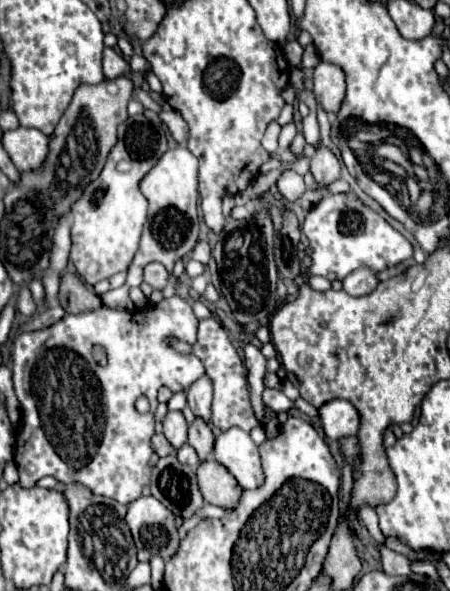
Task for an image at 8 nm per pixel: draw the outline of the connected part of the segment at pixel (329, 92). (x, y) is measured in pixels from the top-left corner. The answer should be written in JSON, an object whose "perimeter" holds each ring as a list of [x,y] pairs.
{"perimeter":[[[319,63],[313,73],[313,93],[325,113],[337,113],[345,97],[345,77],[337,65]]]}

